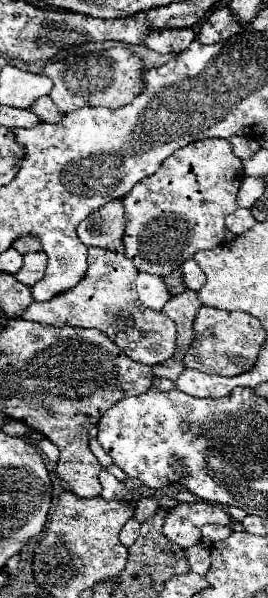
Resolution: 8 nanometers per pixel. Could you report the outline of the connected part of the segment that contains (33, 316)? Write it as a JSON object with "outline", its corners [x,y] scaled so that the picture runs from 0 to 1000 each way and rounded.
{"outline":[[[328,411],[328,452],[313,465],[261,485],[201,495],[179,505],[112,508],[82,532],[187,545],[299,545],[358,548],[403,559],[507,605],[552,612],[634,602],[657,589],[657,545],[604,522],[552,522],[507,498],[507,445],[448,421]]]}

